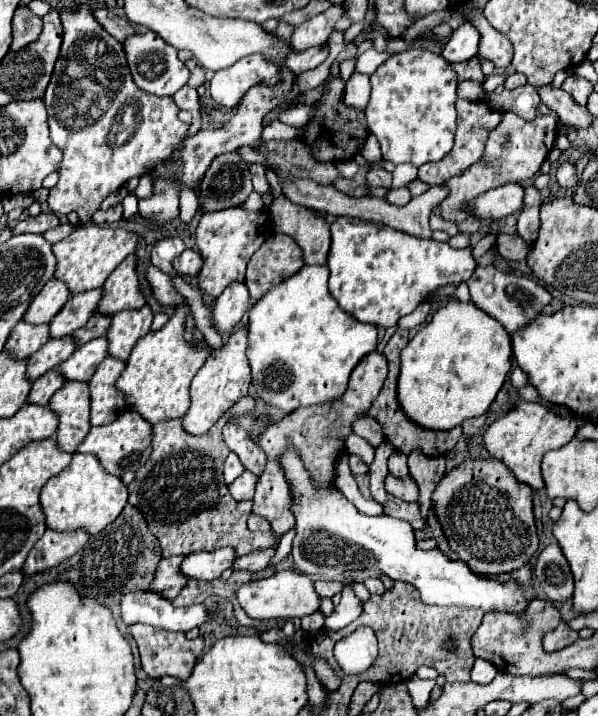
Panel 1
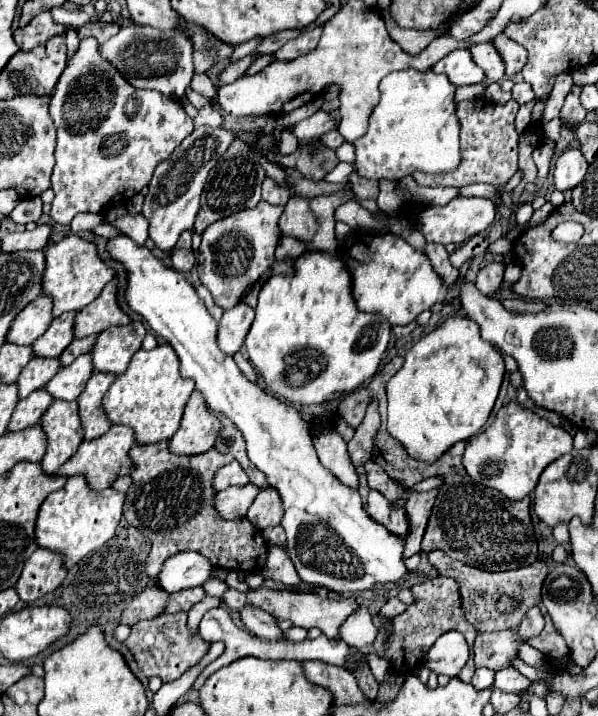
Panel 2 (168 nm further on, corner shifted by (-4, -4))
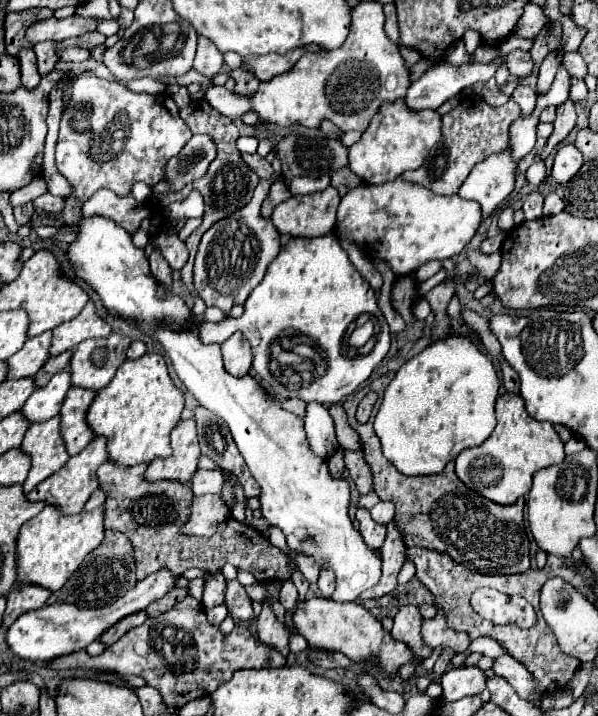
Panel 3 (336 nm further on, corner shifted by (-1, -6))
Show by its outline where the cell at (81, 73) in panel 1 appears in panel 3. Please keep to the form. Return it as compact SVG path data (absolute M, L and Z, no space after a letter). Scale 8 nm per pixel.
M85 70L71 82L71 96L63 108L55 152L57 170L71 184L67 198L83 204L99 188L127 196L135 182L145 182L147 186L157 184L167 160L177 156L191 136L169 94L137 94L121 82L101 80Z

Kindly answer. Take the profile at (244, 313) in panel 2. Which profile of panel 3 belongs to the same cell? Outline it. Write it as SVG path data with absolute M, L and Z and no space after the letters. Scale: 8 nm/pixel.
M241 332L231 334L223 344L221 344L221 352L223 352L223 362L225 362L225 370L229 370L229 374L237 374L243 376L249 372L251 362L253 362L253 354L251 354L251 346L247 340L243 340Z

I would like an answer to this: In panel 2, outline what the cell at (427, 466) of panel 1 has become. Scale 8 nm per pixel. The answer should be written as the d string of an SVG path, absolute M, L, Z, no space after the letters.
M438 490L432 492L416 492L408 498L404 510L408 514L408 534L404 536L404 558L420 552L420 542L430 518L430 510L434 506Z

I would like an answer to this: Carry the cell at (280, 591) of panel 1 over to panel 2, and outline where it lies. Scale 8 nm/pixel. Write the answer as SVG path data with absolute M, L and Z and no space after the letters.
M228 588L222 596L226 608L230 610L240 610L244 608L246 604L254 604L258 608L264 608L266 612L270 612L274 618L280 618L280 620L290 620L294 626L300 626L300 628L320 628L324 636L332 638L332 640L338 640L340 638L340 626L344 624L344 620L354 614L360 606L356 602L354 596L350 598L340 598L340 600L332 600L332 598L320 598L318 594L314 592L292 592L292 590L264 590L264 588L258 588L250 594L242 594L234 588Z

